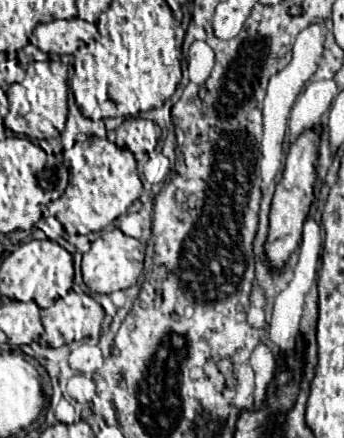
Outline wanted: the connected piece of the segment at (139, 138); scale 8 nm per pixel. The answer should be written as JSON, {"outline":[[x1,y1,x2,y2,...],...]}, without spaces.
{"outline":[[127,118,116,130,116,145,128,149,133,154,138,152,150,153,155,150,157,142,157,126,147,119]]}

